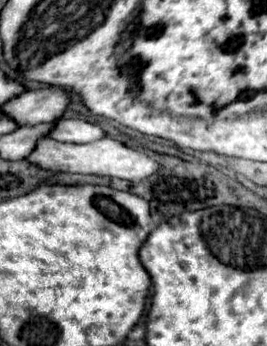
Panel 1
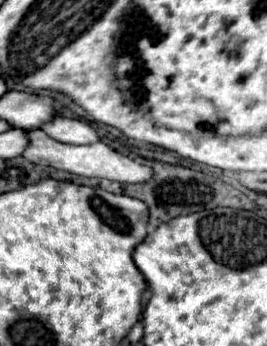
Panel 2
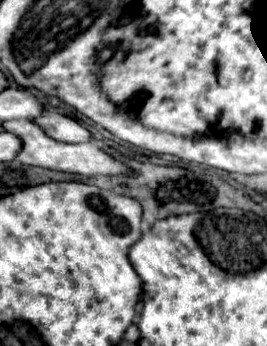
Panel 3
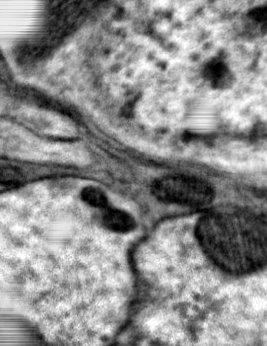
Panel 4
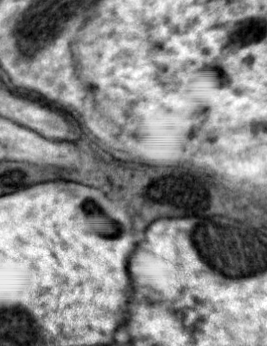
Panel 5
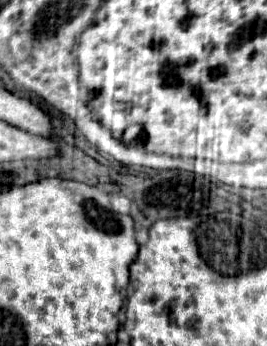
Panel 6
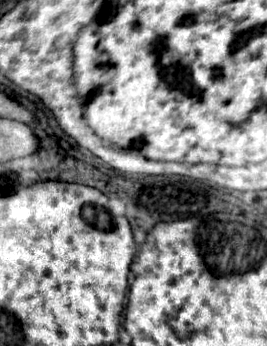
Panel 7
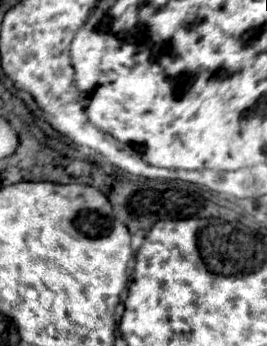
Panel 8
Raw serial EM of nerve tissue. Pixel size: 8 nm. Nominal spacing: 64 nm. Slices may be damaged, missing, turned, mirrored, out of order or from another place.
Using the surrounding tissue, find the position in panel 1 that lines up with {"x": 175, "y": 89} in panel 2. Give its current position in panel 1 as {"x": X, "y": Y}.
{"x": 170, "y": 83}

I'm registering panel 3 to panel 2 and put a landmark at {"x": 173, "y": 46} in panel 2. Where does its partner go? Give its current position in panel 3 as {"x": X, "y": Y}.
{"x": 173, "y": 41}

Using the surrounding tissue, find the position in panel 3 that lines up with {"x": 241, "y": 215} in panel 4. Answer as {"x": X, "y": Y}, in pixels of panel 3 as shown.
{"x": 245, "y": 219}

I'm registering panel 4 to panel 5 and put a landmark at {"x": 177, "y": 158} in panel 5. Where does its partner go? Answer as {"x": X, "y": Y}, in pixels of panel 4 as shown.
{"x": 175, "y": 160}

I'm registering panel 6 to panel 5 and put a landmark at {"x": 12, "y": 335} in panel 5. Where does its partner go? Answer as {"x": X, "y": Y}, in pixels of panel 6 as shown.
{"x": 5, "y": 340}

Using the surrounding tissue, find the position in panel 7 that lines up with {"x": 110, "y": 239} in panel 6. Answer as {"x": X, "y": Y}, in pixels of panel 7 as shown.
{"x": 109, "y": 238}

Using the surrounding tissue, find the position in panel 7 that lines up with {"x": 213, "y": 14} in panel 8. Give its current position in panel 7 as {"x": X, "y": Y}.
{"x": 206, "y": 15}

